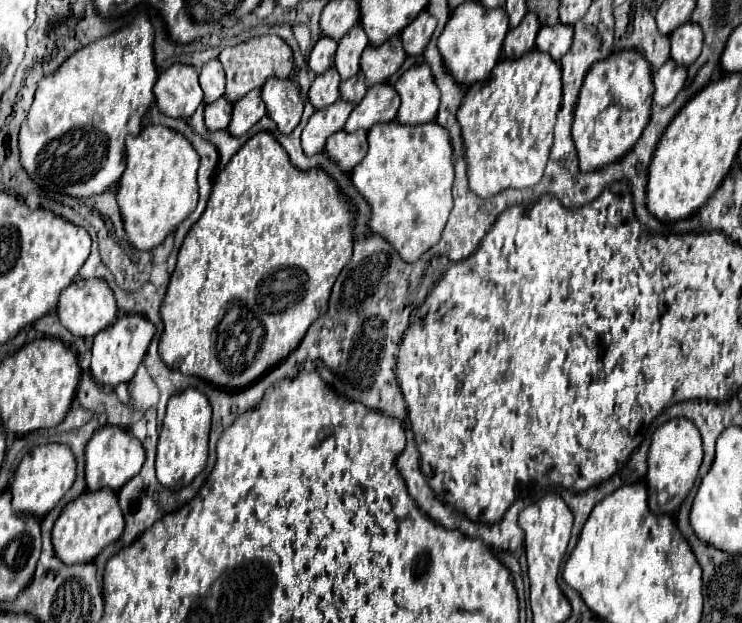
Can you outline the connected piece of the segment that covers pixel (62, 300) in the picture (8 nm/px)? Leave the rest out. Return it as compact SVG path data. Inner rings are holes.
M75 278L59 296L59 304L57 304L57 316L61 320L61 324L73 334L73 336L81 336L81 338L91 338L97 332L105 330L109 324L113 324L113 320L117 318L117 304L115 304L115 296L113 290L109 288L109 284L103 278Z

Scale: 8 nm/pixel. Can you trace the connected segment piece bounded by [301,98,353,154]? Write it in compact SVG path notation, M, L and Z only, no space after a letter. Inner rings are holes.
M341 98L327 108L315 110L315 114L309 118L309 122L303 130L303 138L301 138L305 154L321 152L325 148L327 138L345 126L351 110L353 110L353 104L347 100L341 100Z

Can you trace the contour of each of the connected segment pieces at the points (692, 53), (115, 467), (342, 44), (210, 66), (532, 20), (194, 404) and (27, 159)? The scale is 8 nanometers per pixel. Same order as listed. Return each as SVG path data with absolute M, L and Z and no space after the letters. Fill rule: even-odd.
M687 22L679 26L671 36L671 58L681 62L681 66L691 66L701 54L703 46L703 30L695 22Z
M105 424L97 428L93 438L89 440L85 448L85 478L87 478L87 488L89 490L99 490L99 488L111 488L119 492L131 478L135 478L145 462L145 450L133 434L121 426L111 426Z
M355 24L353 30L349 30L339 40L339 48L337 48L337 56L335 56L335 68L341 76L341 80L347 80L359 72L361 52L367 48L367 44L369 44L369 40L367 40L367 36L359 24Z
M209 60L199 74L199 84L205 92L205 102L213 102L225 94L225 70L219 60Z
M527 12L525 18L517 28L511 28L505 42L503 42L503 54L509 58L519 58L521 54L535 48L535 38L541 24L535 12Z
M187 388L185 392L179 392L169 398L163 428L159 432L157 458L155 458L157 480L163 486L173 490L185 488L205 468L209 428L211 428L211 404L205 394L201 394L195 388Z
M139 14L129 26L99 38L69 56L55 74L41 80L33 106L21 124L21 164L29 178L49 192L69 194L75 198L89 198L117 186L125 172L123 140L127 134L137 136L141 132L141 118L155 102L155 82L157 70L153 64L153 26L147 14Z

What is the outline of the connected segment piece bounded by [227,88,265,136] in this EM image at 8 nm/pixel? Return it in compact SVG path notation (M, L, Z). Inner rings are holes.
M257 88L233 104L233 118L227 130L231 136L241 136L263 116L265 116L265 104L261 102L261 90Z

